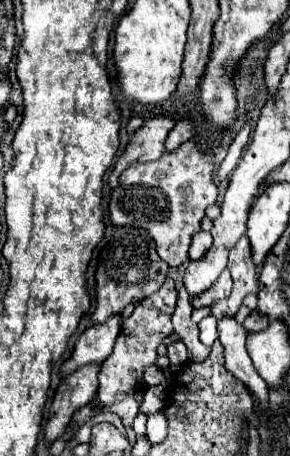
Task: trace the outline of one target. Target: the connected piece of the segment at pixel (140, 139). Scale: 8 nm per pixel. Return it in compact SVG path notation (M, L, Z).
M170 113L154 115L144 121L144 125L130 137L130 143L124 151L124 155L116 161L116 167L110 175L110 185L118 187L120 173L130 167L132 163L144 163L144 161L156 161L166 153L166 137L174 129L178 119Z

